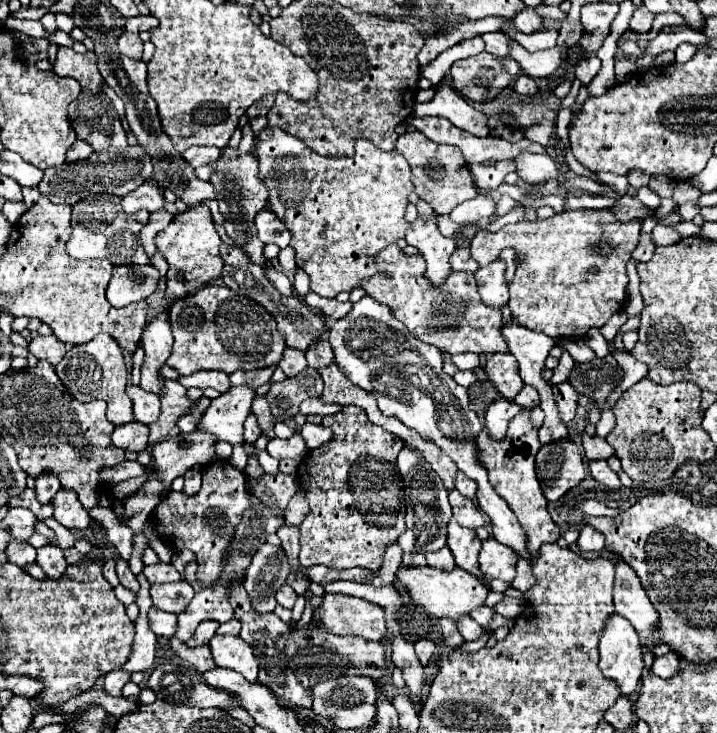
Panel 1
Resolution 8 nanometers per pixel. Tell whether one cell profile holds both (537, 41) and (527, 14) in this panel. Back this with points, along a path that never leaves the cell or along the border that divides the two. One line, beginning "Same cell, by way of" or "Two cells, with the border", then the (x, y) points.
Two cells, with the border (511, 21), (522, 33), (530, 34), (534, 31), (537, 31), (540, 28), (540, 25), (542, 25), (543, 20)

